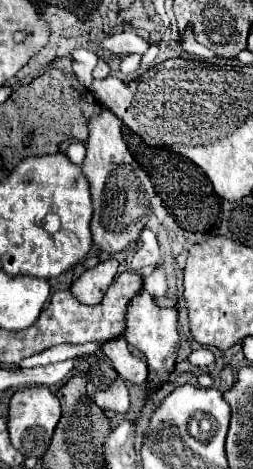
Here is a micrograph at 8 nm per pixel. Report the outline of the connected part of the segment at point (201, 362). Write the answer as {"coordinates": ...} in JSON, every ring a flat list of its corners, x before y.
{"coordinates":[[197,349,187,357,187,361,195,367,207,367,207,365,213,363,213,353,207,351,207,349]]}

